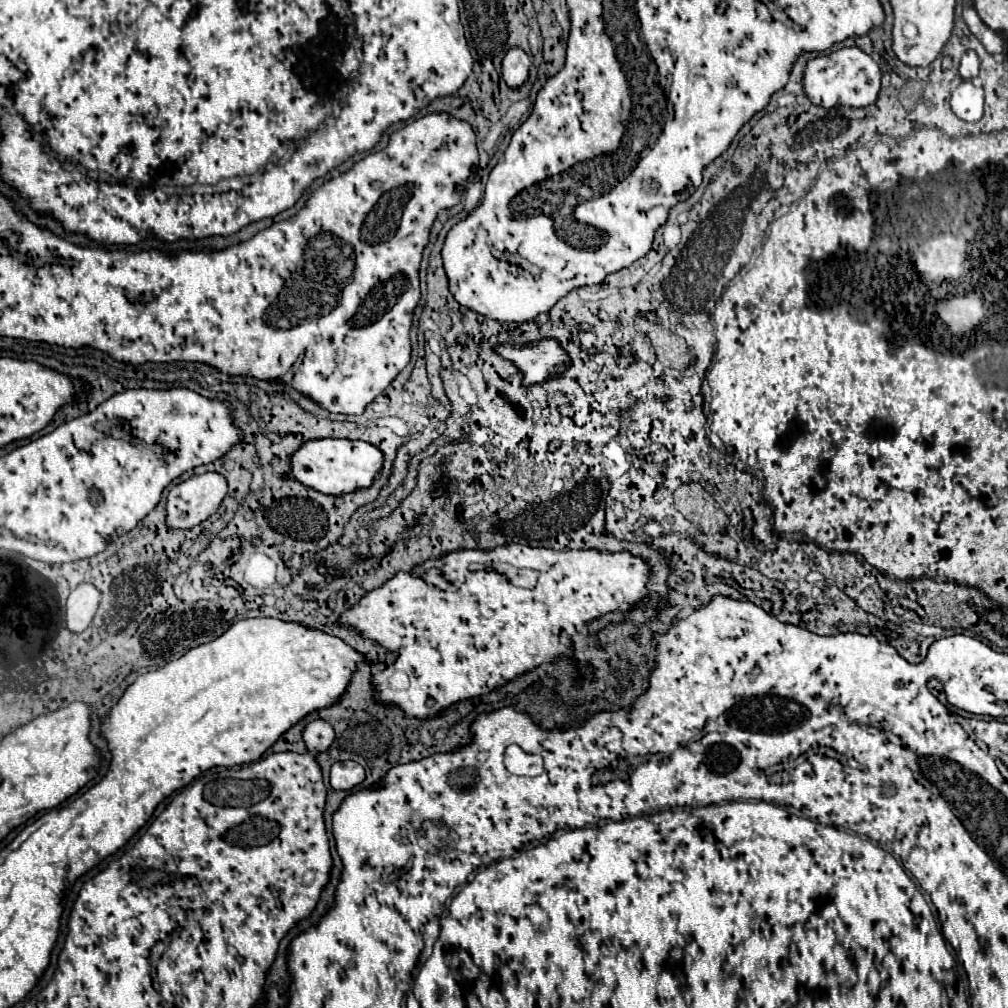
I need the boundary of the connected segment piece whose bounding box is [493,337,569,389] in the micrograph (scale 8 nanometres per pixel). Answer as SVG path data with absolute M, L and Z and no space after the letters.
M545 337L525 345L497 343L493 351L521 373L525 389L529 389L531 385L543 385L553 377L561 377L561 373L565 373L565 365L569 365L565 349L561 349L561 345L553 341L553 337Z

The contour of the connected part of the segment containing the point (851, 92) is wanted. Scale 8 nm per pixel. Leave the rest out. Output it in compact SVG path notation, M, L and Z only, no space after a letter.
M845 47L829 55L813 57L807 61L803 73L805 95L811 99L813 105L821 107L835 107L835 105L867 107L877 99L879 87L881 87L881 69L859 47Z

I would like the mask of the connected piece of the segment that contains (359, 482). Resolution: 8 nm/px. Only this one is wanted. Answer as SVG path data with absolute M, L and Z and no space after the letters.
M313 439L301 445L291 461L291 477L301 485L307 485L319 493L327 495L345 495L355 489L369 487L373 483L375 473L383 465L383 455L377 447L365 441L349 441L349 439Z

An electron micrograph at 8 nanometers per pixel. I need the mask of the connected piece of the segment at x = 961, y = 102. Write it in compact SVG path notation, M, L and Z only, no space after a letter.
M961 81L961 85L953 91L951 97L951 107L957 117L963 121L979 121L983 117L983 107L985 107L985 97L983 89L973 85L973 81Z

